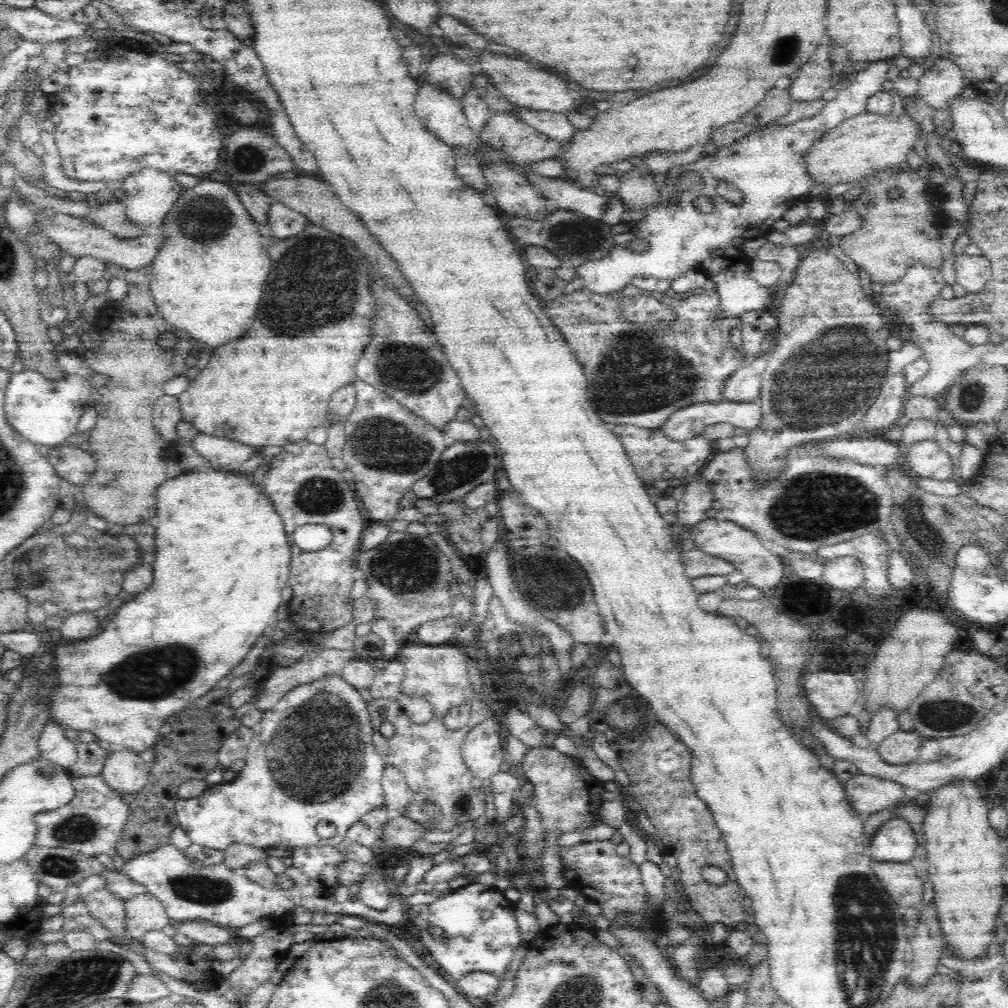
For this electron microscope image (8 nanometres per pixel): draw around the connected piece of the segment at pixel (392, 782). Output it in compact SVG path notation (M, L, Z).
M386 767L382 777L386 807L405 816L406 809L413 803L414 791L406 784L402 773L396 768Z

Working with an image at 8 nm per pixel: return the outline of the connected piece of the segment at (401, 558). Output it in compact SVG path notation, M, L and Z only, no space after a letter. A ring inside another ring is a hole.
M404 532L389 533L380 546L359 551L354 568L367 583L364 597L374 604L377 619L388 621L401 647L415 643L416 629L426 622L452 615L450 585L456 579L450 561L431 539Z

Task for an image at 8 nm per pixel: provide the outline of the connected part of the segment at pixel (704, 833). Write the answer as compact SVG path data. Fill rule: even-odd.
M657 721L648 738L634 751L618 753L620 768L630 779L629 790L645 809L661 842L663 854L670 854L678 863L680 874L677 882L688 898L690 908L698 914L702 922L711 927L716 922L724 922L732 929L733 925L746 920L742 901L745 896L737 883L728 847L708 805L698 798L694 783L691 781L692 764L690 749L682 746L680 740L665 724ZM704 866L717 866L725 870L728 882L714 886L702 879L700 870Z

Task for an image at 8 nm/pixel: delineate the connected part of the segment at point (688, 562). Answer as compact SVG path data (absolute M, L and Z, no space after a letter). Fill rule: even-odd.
M700 549L681 552L685 575L694 580L701 576L726 577L736 570L733 564L724 559L714 558Z

